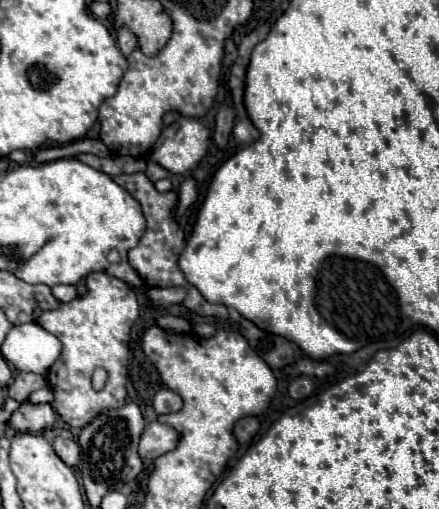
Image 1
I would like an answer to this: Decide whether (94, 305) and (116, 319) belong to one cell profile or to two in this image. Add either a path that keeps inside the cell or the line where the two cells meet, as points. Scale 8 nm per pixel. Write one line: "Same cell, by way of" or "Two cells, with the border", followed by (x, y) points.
Same cell, by way of (111, 319)

